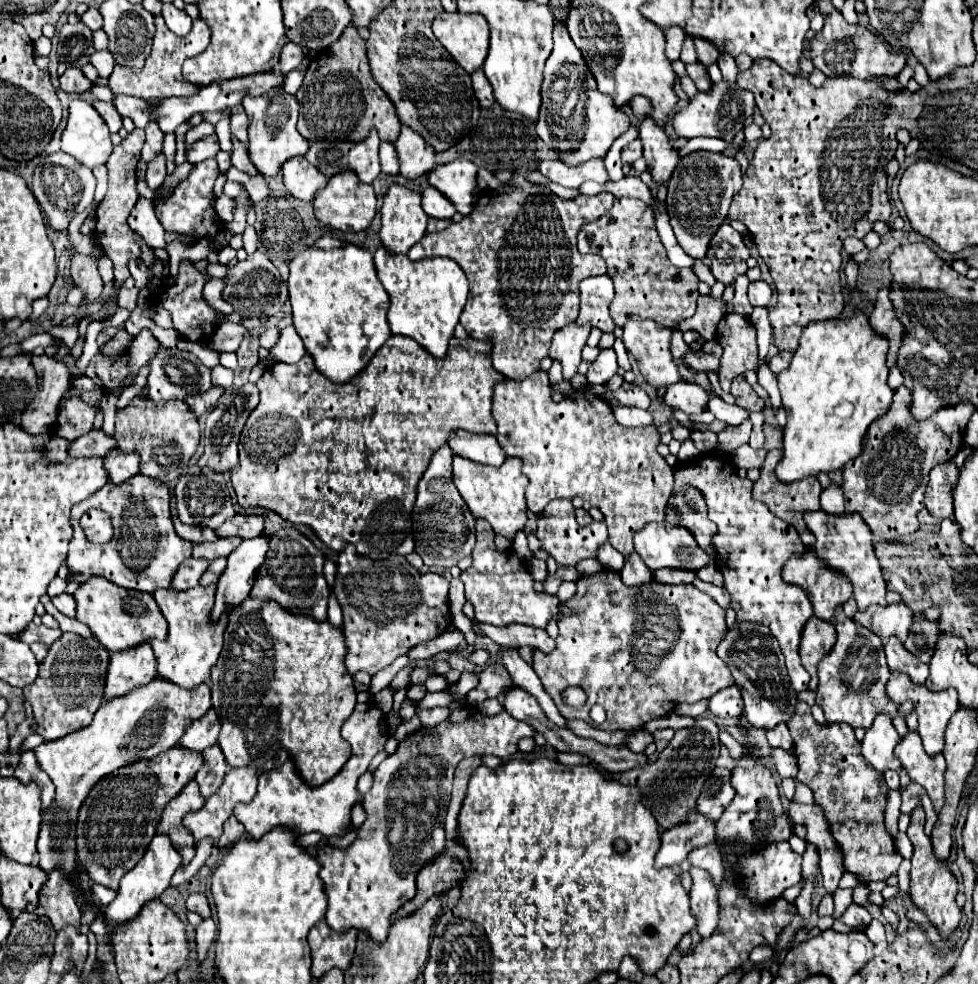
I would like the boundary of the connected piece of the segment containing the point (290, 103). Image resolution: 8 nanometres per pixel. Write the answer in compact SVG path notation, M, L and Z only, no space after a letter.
M275 88L275 90L267 92L267 96L257 96L257 98L245 96L241 106L251 120L249 130L247 130L249 156L251 156L251 162L259 174L275 176L281 170L283 162L287 162L293 156L305 156L305 152L309 150L309 142L297 130L299 104L297 104L295 96L287 94L283 88Z

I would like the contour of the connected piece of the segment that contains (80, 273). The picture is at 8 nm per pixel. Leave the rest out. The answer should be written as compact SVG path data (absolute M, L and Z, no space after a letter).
M75 254L73 256L73 264L71 264L73 280L75 280L77 288L87 292L87 300L79 306L79 312L83 312L89 302L97 300L97 296L103 290L103 280L101 280L101 276L97 272L97 260L99 260L97 254L91 254L91 256Z

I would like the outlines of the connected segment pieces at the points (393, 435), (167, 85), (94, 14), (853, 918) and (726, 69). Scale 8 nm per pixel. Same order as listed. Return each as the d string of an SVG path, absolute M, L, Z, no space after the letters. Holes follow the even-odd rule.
M391 336L383 348L371 358L371 364L361 372L361 376L355 376L351 382L347 384L333 384L331 380L323 378L323 374L317 372L313 360L309 354L305 354L297 364L283 364L277 362L273 366L269 366L269 370L261 376L261 380L257 382L259 390L261 390L261 402L259 406L251 412L245 428L243 428L243 436L239 442L239 470L231 472L231 482L237 494L237 502L243 508L249 506L261 506L267 508L275 514L279 514L281 518L293 522L293 524L307 524L321 542L325 542L333 552L341 552L341 548L347 546L347 542L355 544L357 554L371 558L371 560L385 560L391 554L399 554L399 556L407 556L413 552L415 544L413 544L413 534L411 534L411 508L415 502L415 484L419 482L419 476L423 474L423 468L427 468L431 456L449 442L451 432L455 430L467 430L467 432L483 432L483 434L495 434L495 420L491 416L491 396L493 396L493 386L503 380L503 376L499 376L499 372L495 372L493 364L491 364L491 344L485 340L457 340L451 338L449 340L449 352L443 360L435 360L433 356L427 356L427 352L423 352L423 348L419 348L419 344L415 344L415 340L407 338L407 336ZM371 536L391 536L391 540L373 540Z
M161 14L155 16L155 36L153 36L153 50L149 58L145 60L145 66L141 72L131 72L129 68L119 68L115 66L111 78L109 78L109 88L113 94L125 94L125 96L135 96L135 98L155 98L155 96L193 96L199 88L195 84L189 84L183 74L181 66L187 58L197 56L203 52L209 44L209 30L203 20L193 20L193 28L187 36L175 36L167 26Z
M89 8L83 16L81 16L81 22L89 28L89 30L99 30L103 26L103 20L99 20L99 10L97 8Z
M851 904L847 908L847 912L841 916L841 920L851 928L851 930L865 930L871 924L871 914L859 906L859 904Z
M721 54L719 56L719 60L717 60L717 64L719 64L719 68L721 68L721 74L723 74L723 78L727 80L727 82L733 82L735 80L735 76L737 76L737 64L735 64L735 58L731 56L731 54Z

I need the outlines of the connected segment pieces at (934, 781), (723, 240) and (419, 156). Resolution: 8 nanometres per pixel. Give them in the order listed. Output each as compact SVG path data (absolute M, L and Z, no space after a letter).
M909 732L899 742L899 746L895 748L895 756L901 760L911 782L917 782L919 786L925 788L925 792L933 802L935 812L939 814L943 808L943 794L945 794L945 778L943 778L947 768L945 758L939 754L935 756L935 760L931 760L931 756L923 752L919 736L913 732Z
M719 228L719 232L711 240L711 248L707 258L713 260L711 272L725 286L733 284L737 276L747 272L745 260L749 258L749 250L743 244L743 238L733 228Z
M403 126L401 134L395 142L395 152L399 156L399 174L407 180L415 180L425 176L433 168L435 152L433 148L411 128Z

